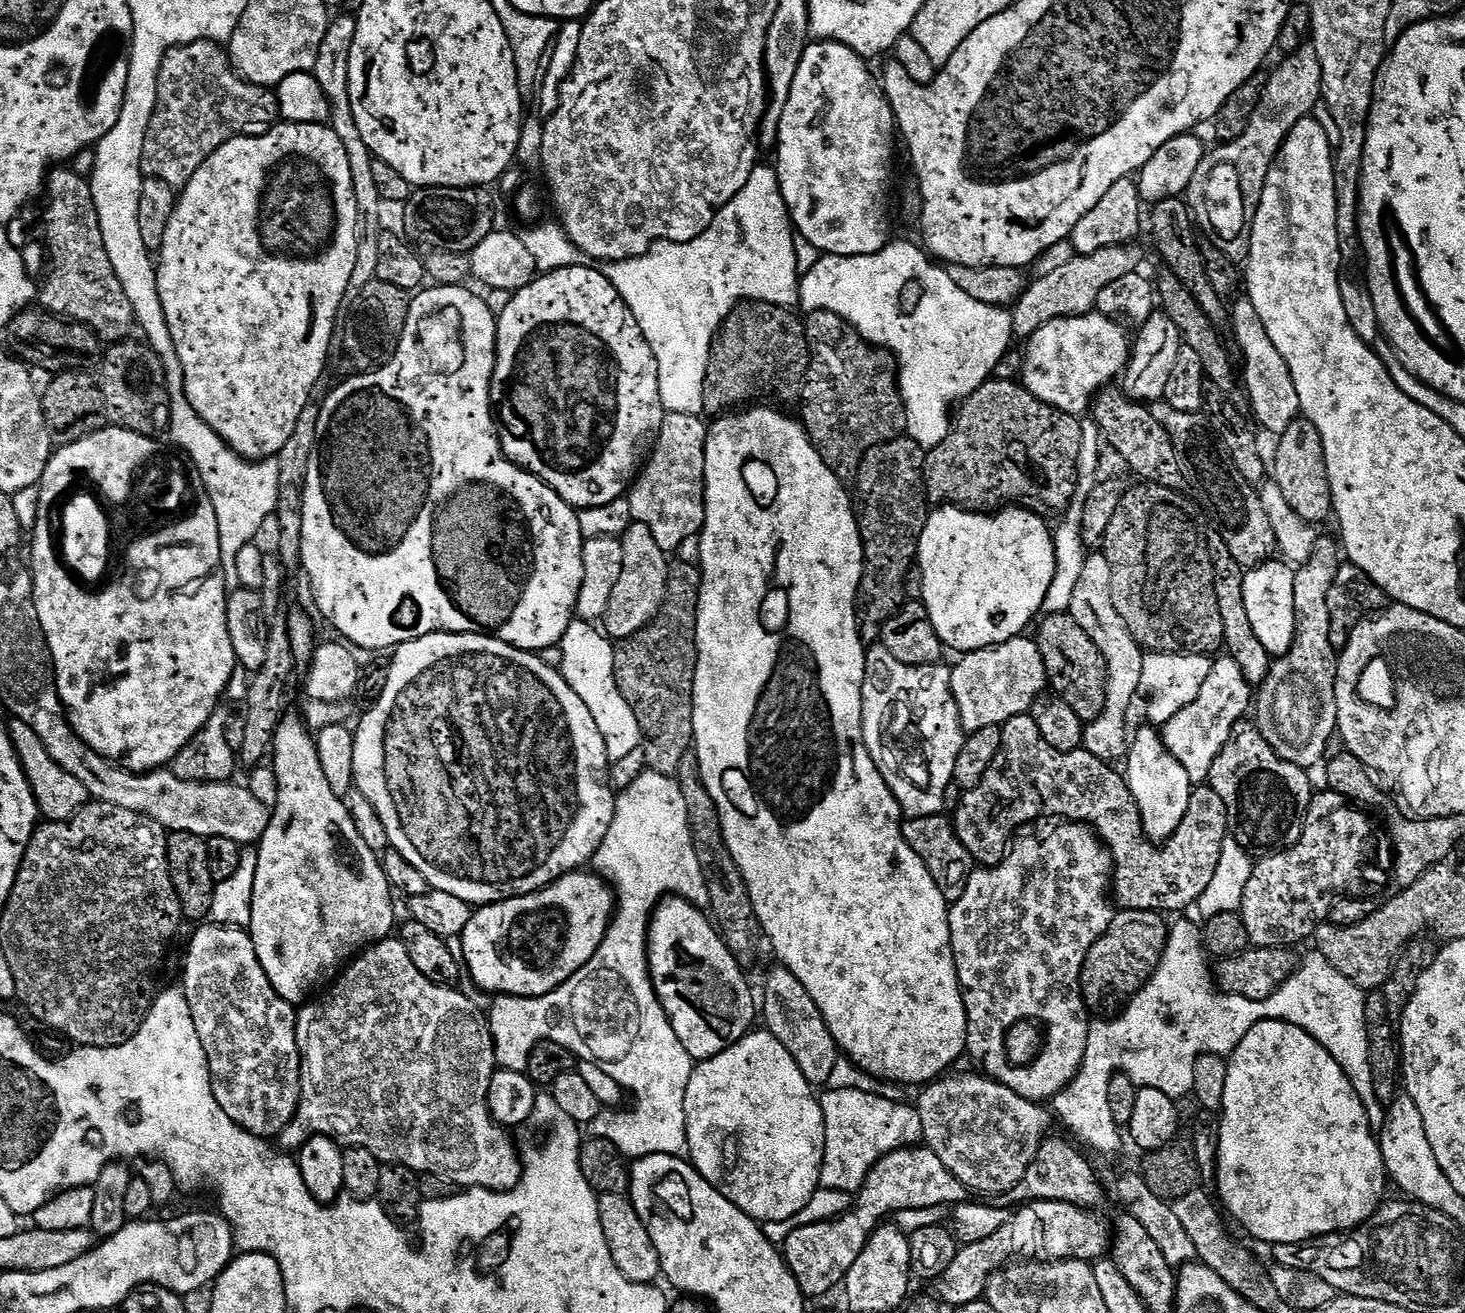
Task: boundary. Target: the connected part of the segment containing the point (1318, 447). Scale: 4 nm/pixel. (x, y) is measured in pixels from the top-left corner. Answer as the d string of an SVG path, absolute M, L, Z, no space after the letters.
M1298 418L1288 429L1275 441L1276 465L1271 465L1270 472L1274 482L1282 490L1282 498L1290 506L1290 510L1298 519L1306 521L1313 526L1319 525L1319 520L1324 520L1333 515L1332 495L1330 494L1330 478L1326 474L1326 458L1322 450L1322 440L1316 427L1309 420Z

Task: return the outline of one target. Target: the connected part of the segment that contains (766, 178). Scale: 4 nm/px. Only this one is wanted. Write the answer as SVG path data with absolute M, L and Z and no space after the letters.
M757 163L756 169L750 174L750 182L746 182L746 186L742 186L742 190L738 190L738 194L734 194L732 201L725 206L712 220L712 224L698 238L694 238L690 242L682 242L675 244L669 240L662 240L659 244L655 244L650 251L641 256L635 256L629 260L614 260L607 265L606 275L608 281L614 286L614 290L618 290L618 294L626 302L626 306L634 314L634 318L638 322L638 326L642 330L642 334L646 338L646 342L650 342L650 350L656 359L658 366L658 390L662 394L662 406L665 413L673 412L674 414L690 414L691 416L700 416L704 412L704 383L708 377L708 363L710 362L711 342L715 340L721 324L726 317L733 312L737 304L750 300L758 302L766 302L773 304L779 308L791 309L799 305L800 274L797 270L797 252L796 252L796 232L792 222L792 215L788 212L786 202L783 200L782 190L780 189L777 171L771 163Z

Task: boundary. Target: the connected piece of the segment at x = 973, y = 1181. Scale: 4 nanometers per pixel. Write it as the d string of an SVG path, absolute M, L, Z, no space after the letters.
M964 1072L961 1076L952 1075L953 1074L948 1074L941 1079L933 1080L931 1084L927 1085L927 1087L921 1091L924 1093L921 1094L920 1101L915 1101L914 1107L916 1112L922 1118L922 1130L924 1131L922 1137L923 1143L935 1154L938 1162L942 1162L942 1166L946 1166L946 1170L950 1170L950 1174L954 1174L954 1178L958 1178L958 1182L962 1182L965 1188L971 1190L973 1193L989 1192L992 1196L998 1195L999 1192L1004 1192L1004 1194L1011 1193L1014 1185L1024 1180L1026 1170L1030 1170L1030 1166L1034 1162L1038 1150L1049 1135L1048 1127L1054 1124L1053 1117L1050 1115L1047 1107L1041 1106L1035 1100L1027 1100L1018 1094L1014 1094L1014 1090L1010 1090L1006 1085L1000 1084L998 1081L983 1074L977 1074L977 1076L975 1076L972 1072Z

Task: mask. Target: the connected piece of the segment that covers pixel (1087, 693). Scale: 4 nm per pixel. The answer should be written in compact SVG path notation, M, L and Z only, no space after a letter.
M1071 614L1045 615L1039 624L1040 629L1034 633L1034 639L1046 666L1051 691L1064 700L1080 720L1096 720L1102 714L1106 702L1108 677L1108 669L1098 646L1094 646L1086 630L1082 630L1082 626L1074 622Z

